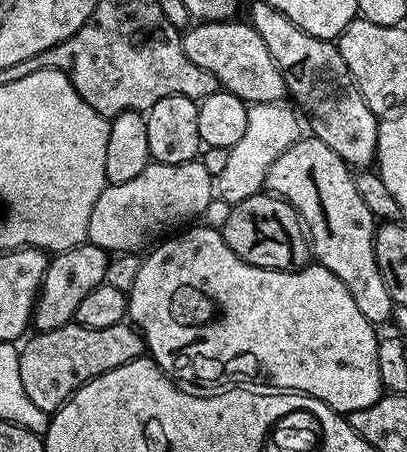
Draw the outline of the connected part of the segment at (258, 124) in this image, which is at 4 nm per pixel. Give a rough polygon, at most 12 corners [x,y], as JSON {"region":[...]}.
{"region":[[284,103],[249,106],[216,179],[233,205],[259,194],[272,163],[302,137]]}

